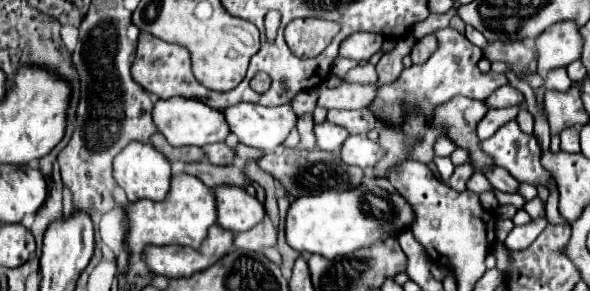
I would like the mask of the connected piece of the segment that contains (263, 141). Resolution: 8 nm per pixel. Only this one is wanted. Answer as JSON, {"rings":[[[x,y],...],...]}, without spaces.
{"rings":[[[236,104],[226,108],[224,116],[238,140],[260,152],[272,152],[282,146],[298,120],[290,104],[274,108],[260,104]]]}

